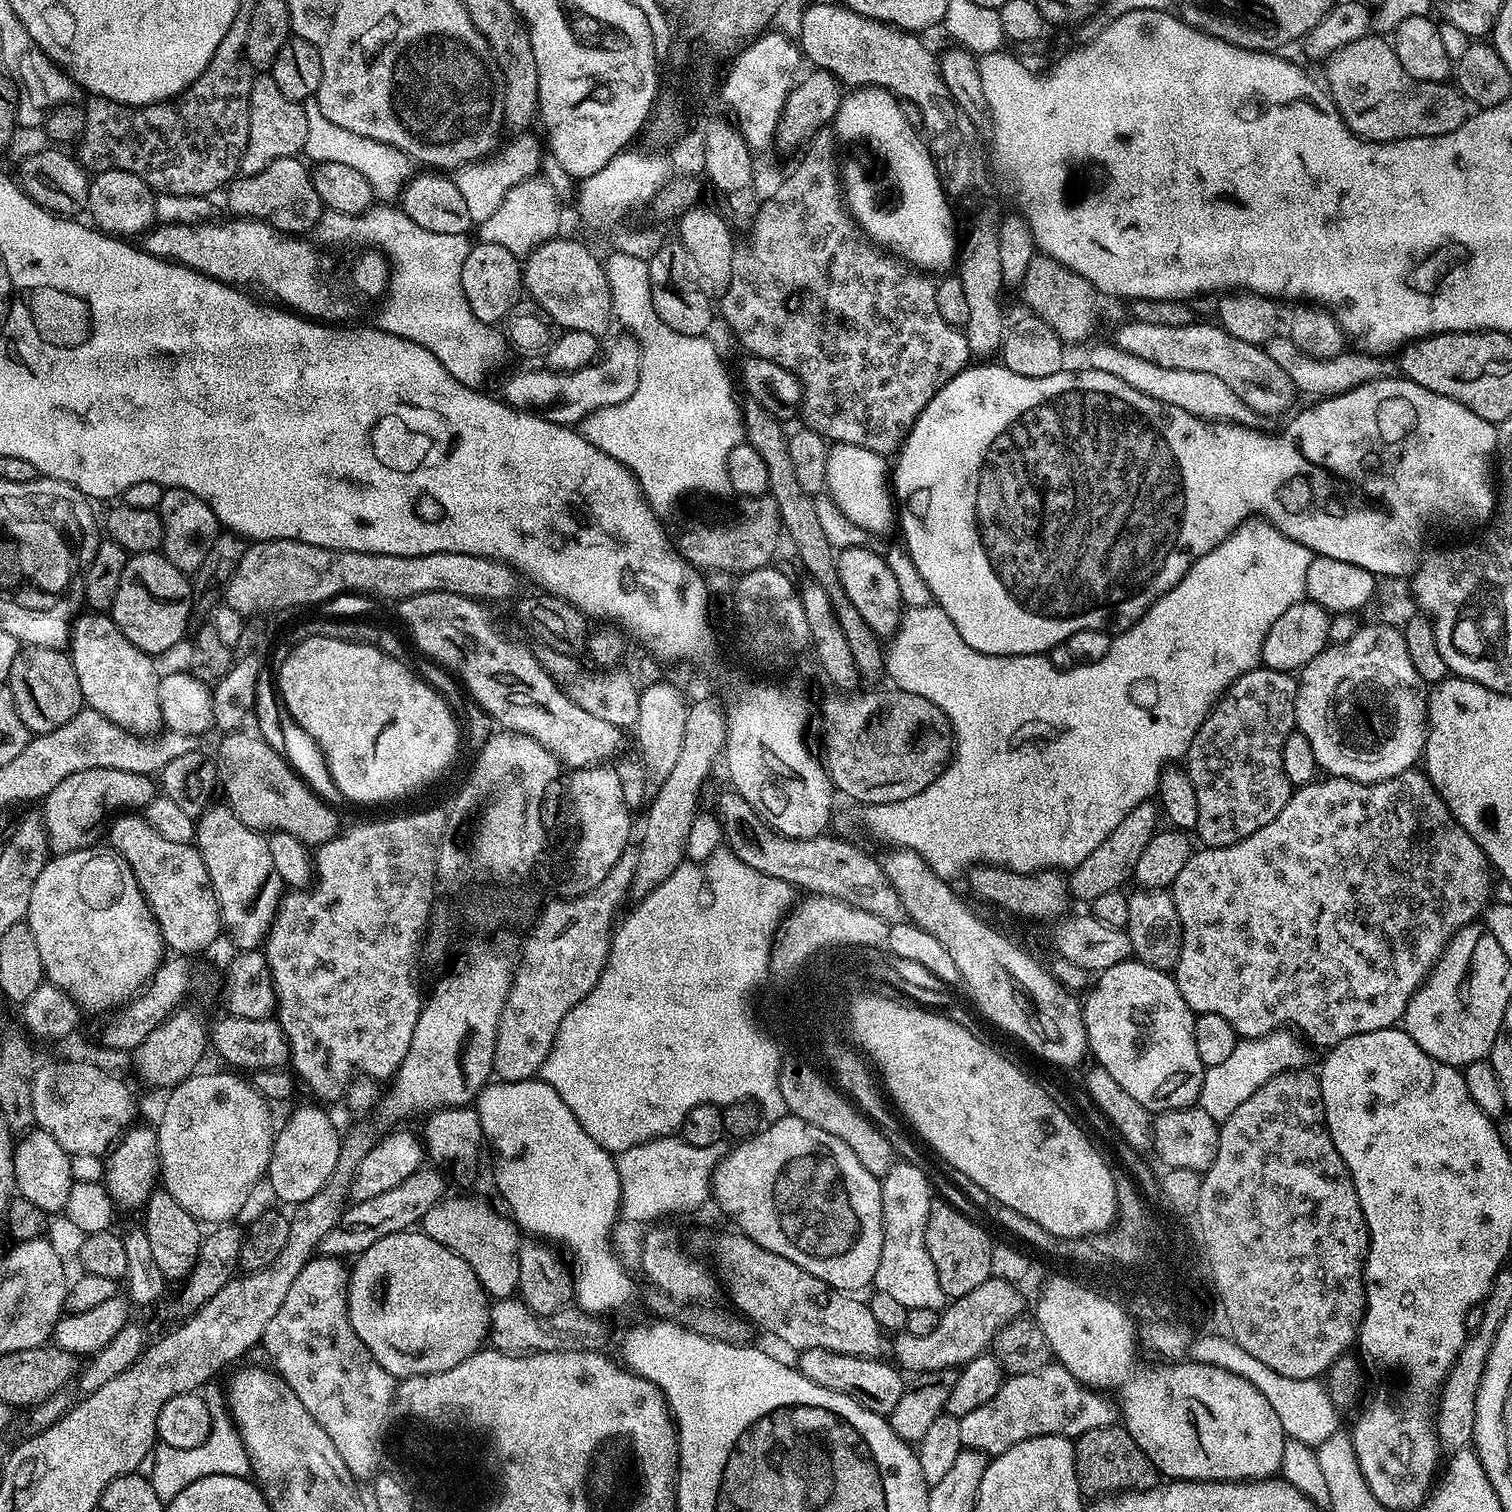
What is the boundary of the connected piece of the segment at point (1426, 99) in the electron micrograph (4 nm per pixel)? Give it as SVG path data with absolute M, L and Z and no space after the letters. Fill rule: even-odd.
M1369 34L1362 36L1332 52L1326 60L1328 66L1328 84L1326 91L1336 103L1340 117L1346 122L1350 131L1361 140L1401 140L1415 136L1441 136L1458 130L1462 122L1470 115L1470 103L1460 89L1448 82L1435 84L1429 80L1419 80L1410 74L1398 62L1398 54L1383 35Z

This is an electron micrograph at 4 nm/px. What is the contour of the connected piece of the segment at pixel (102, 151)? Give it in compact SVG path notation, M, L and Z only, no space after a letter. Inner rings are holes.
M245 2L240 7L226 38L218 42L210 66L198 74L198 78L185 92L179 92L170 100L157 104L133 106L107 100L104 96L92 96L86 104L86 126L74 148L74 156L81 168L89 173L106 170L122 170L142 178L157 194L179 196L208 196L225 187L240 172L240 159L248 149L250 134L250 90L254 70L246 58L246 34L250 30L252 4Z

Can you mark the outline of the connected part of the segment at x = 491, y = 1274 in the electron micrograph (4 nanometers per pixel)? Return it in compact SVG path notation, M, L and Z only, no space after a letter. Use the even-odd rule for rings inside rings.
M451 1196L426 1210L422 1231L434 1238L434 1242L442 1242L442 1246L454 1250L454 1254L458 1254L458 1258L478 1274L478 1282L482 1282L489 1297L511 1297L520 1287L518 1254L521 1229L503 1211L500 1213L494 1205L476 1196Z

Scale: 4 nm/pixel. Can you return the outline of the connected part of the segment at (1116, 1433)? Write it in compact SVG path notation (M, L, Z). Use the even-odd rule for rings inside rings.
M1119 1423L1102 1426L1098 1430L1086 1430L1086 1434L1075 1437L1076 1446L1076 1477L1080 1483L1081 1493L1088 1498L1099 1498L1105 1494L1117 1492L1145 1492L1147 1488L1155 1488L1158 1483L1158 1473L1154 1462L1146 1458L1142 1446L1130 1438L1130 1434Z

